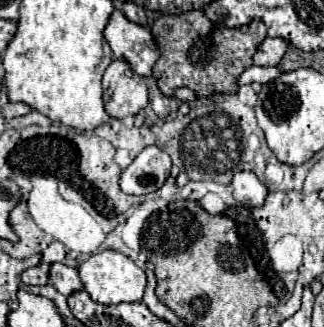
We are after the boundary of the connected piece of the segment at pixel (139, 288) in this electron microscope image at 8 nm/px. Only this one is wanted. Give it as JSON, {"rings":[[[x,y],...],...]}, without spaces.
{"rings":[[[100,251],[92,255],[88,261],[78,265],[78,275],[82,279],[84,291],[102,305],[118,305],[118,303],[134,303],[140,301],[146,285],[144,271],[126,255],[118,251]]]}

